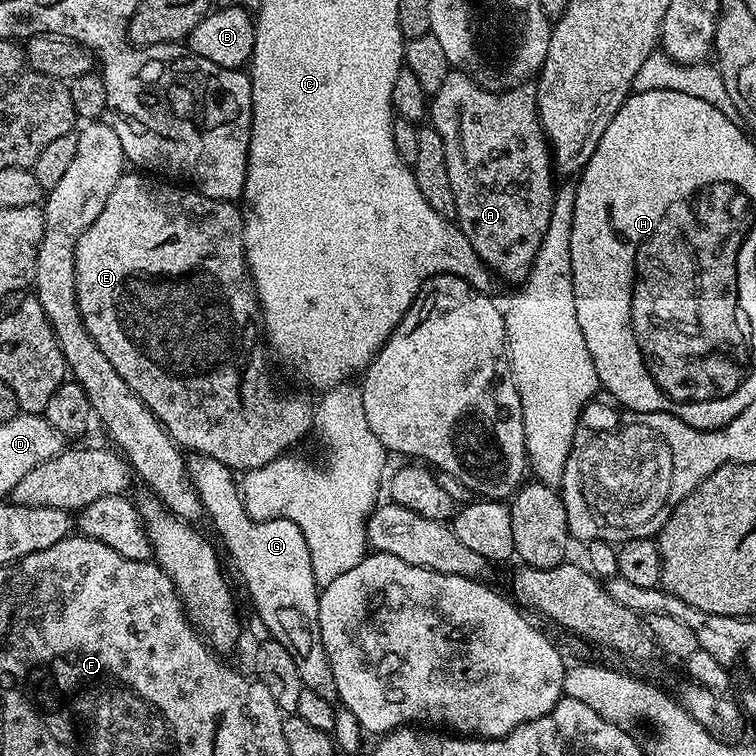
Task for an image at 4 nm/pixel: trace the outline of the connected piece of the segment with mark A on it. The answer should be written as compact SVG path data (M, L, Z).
M449 71L442 87L431 93L430 126L442 134L442 146L446 146L446 174L450 174L450 190L454 190L455 223L459 224L462 234L470 238L470 246L478 250L478 258L482 258L487 268L501 281L519 285L528 279L534 254L538 254L538 246L542 246L557 190L557 185L552 184L552 149L540 124L535 87L525 82L505 92L491 92L481 88L468 73Z

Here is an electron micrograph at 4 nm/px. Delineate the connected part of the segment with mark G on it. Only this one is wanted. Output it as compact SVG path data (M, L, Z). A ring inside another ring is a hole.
M191 453L186 460L188 466L188 479L191 481L192 485L195 486L196 493L199 495L199 500L203 502L203 508L207 519L212 520L212 524L218 535L221 536L222 542L225 548L230 552L230 556L233 562L238 566L240 570L240 574L244 580L244 584L246 586L246 590L248 592L248 596L261 620L264 624L265 628L268 630L267 635L274 639L282 646L288 650L292 659L294 659L294 663L296 664L296 668L298 670L298 675L301 678L301 682L303 687L306 687L312 691L314 694L321 695L322 698L326 699L326 701L330 701L332 703L337 703L339 701L339 696L337 694L337 687L334 681L334 672L330 670L330 658L327 657L326 646L323 645L322 639L322 630L319 625L319 615L318 615L318 606L320 605L320 588L314 578L313 567L310 563L310 552L309 546L306 545L306 538L302 535L302 530L299 529L297 525L294 524L290 519L268 519L268 520L252 520L248 517L248 511L244 508L243 496L240 494L239 483L234 480L236 478L233 469L225 466L224 463L218 462L217 459L210 458L206 455L200 455L198 453Z

